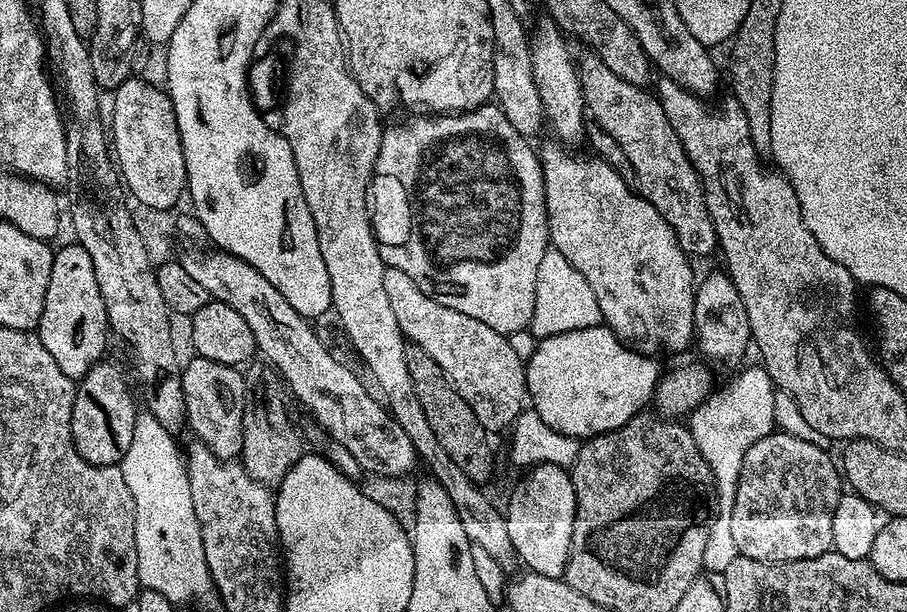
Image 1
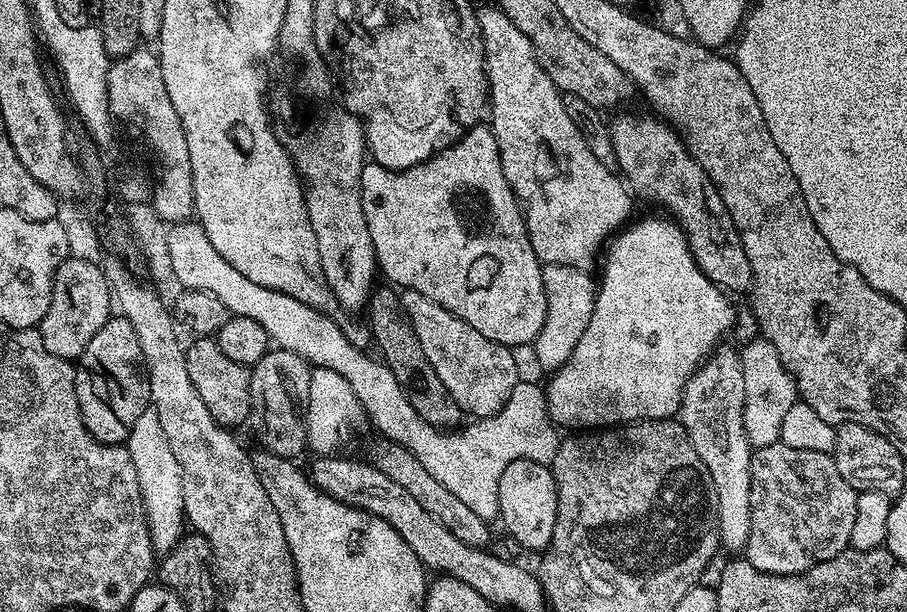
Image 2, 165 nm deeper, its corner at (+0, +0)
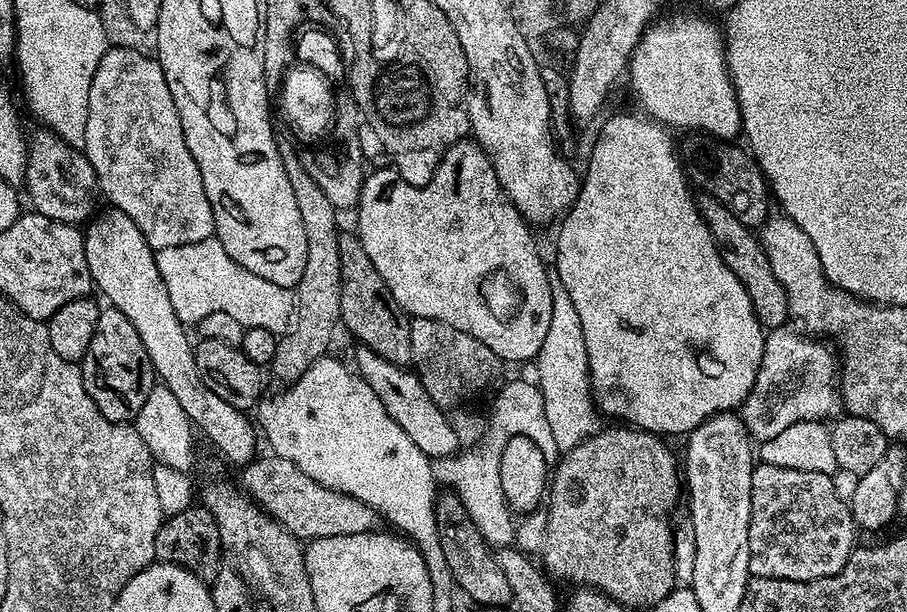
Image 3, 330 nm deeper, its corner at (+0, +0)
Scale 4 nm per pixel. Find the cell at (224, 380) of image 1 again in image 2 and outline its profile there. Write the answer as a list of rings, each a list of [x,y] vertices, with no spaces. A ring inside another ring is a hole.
[[[196,338],[193,339],[193,344],[190,343],[186,348],[186,370],[190,374],[190,382],[194,382],[194,390],[198,390],[198,394],[202,397],[202,402],[206,402],[206,410],[210,410],[210,414],[214,414],[214,418],[220,423],[222,428],[229,430],[236,430],[239,424],[247,425],[252,415],[252,395],[250,394],[250,378],[252,377],[251,371],[245,365],[233,362],[227,354],[222,354],[222,346],[218,346],[218,342],[214,338]]]

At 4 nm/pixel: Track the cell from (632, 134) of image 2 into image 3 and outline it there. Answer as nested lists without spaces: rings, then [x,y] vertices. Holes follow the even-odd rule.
[[[707,194],[701,195],[698,207],[722,254],[722,262],[726,262],[726,266],[730,266],[730,270],[734,270],[734,278],[738,278],[738,282],[742,282],[742,286],[746,286],[746,294],[750,294],[750,306],[754,306],[754,314],[758,318],[758,322],[766,330],[783,329],[787,325],[784,323],[789,323],[790,320],[786,290],[782,290],[782,282],[778,282],[778,278],[774,278],[774,269],[770,266],[770,258],[766,258],[764,247],[760,245],[757,233],[742,222],[738,222],[738,218],[734,218],[734,214],[730,214],[730,210],[726,210],[726,206],[722,206],[722,202],[718,202],[718,198]]]

